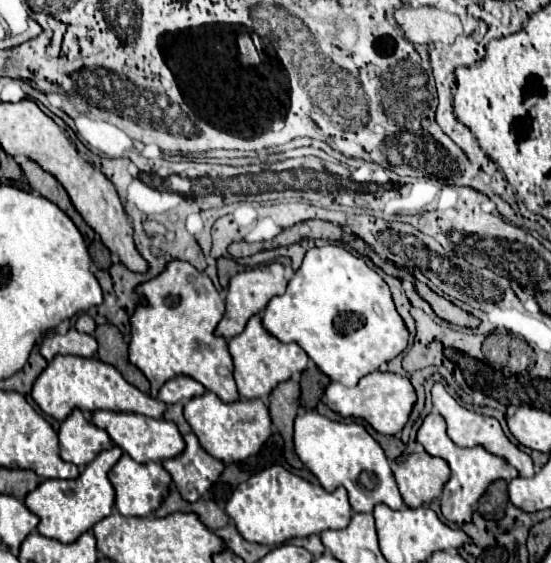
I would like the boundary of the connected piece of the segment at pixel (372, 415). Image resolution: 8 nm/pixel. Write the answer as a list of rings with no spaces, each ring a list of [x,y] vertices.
[[[379,370],[363,376],[359,380],[359,384],[353,386],[353,388],[347,388],[339,382],[331,382],[325,390],[325,396],[327,396],[327,406],[333,412],[339,412],[341,416],[351,416],[351,418],[363,418],[379,434],[401,432],[409,414],[411,414],[411,408],[417,400],[415,390],[413,390],[413,386],[407,378],[397,376],[393,372],[379,372]]]

